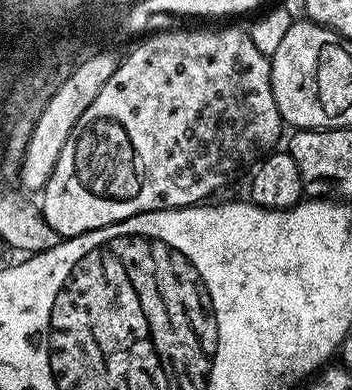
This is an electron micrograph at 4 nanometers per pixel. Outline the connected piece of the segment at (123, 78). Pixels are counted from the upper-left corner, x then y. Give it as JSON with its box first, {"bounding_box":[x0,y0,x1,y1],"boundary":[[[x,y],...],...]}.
{"bounding_box":[40,27,284,237],"boundary":[[[202,27],[199,31],[162,31],[159,35],[147,34],[139,47],[130,51],[127,59],[118,64],[116,73],[108,77],[108,85],[100,89],[96,101],[84,109],[84,117],[76,121],[68,141],[64,141],[64,149],[60,149],[56,165],[52,169],[52,177],[48,177],[46,186],[40,192],[40,210],[48,225],[60,237],[82,235],[85,231],[95,231],[113,223],[124,221],[133,215],[145,211],[170,211],[173,207],[192,207],[201,204],[209,195],[226,187],[242,170],[253,168],[263,157],[279,146],[278,138],[282,135],[284,124],[282,114],[276,105],[276,97],[272,93],[272,77],[270,76],[270,60],[256,45],[252,45],[249,30],[238,27],[218,27],[213,31],[210,27]]]}

